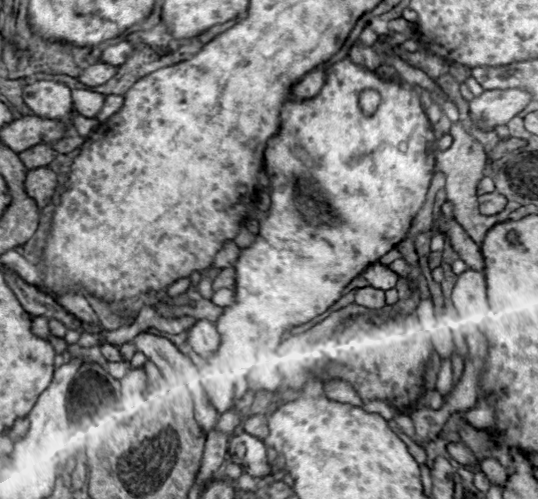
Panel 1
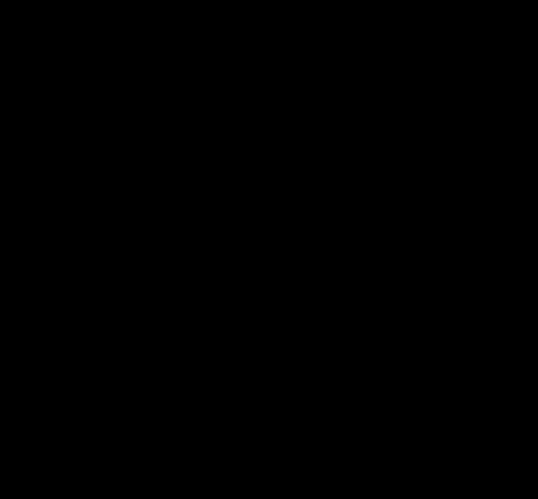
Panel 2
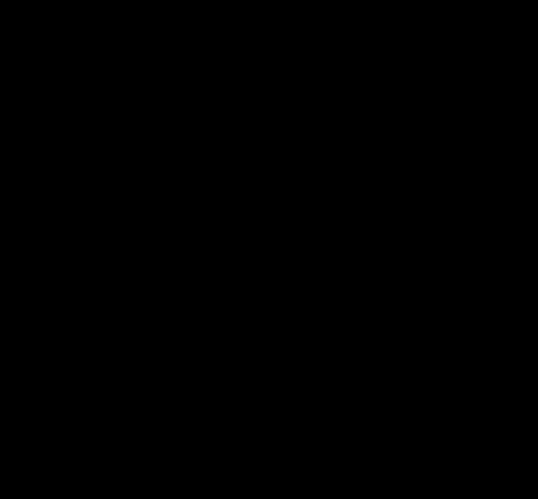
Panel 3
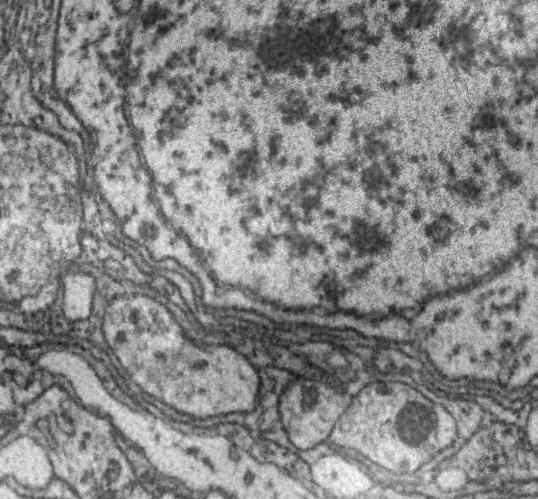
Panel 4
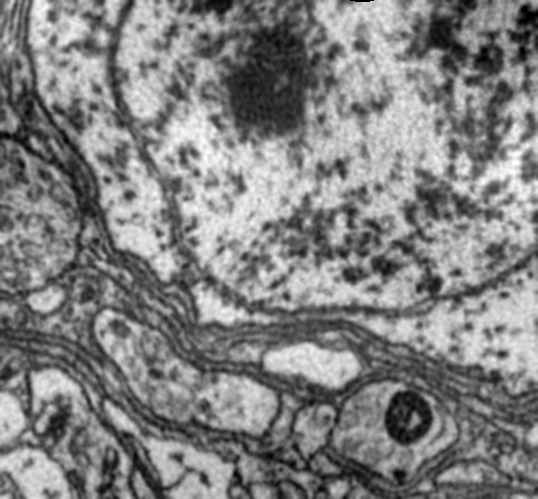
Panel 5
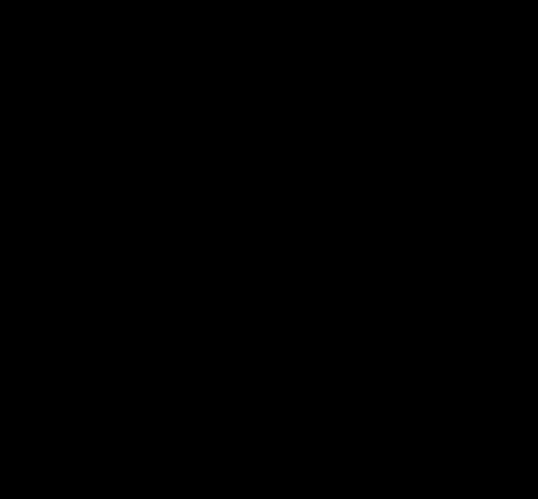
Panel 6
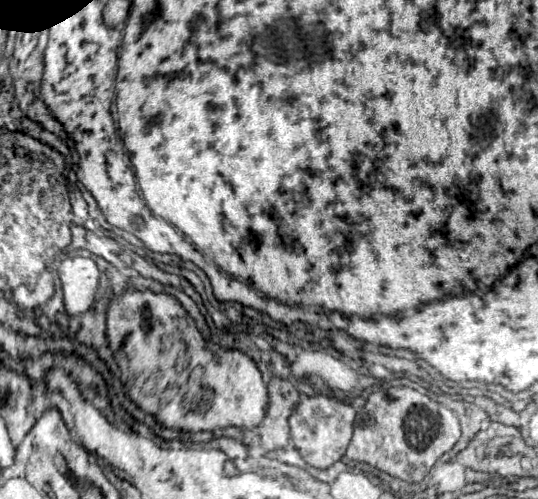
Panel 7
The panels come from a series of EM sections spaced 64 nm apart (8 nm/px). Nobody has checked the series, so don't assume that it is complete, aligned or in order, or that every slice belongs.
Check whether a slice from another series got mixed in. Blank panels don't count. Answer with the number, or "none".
1

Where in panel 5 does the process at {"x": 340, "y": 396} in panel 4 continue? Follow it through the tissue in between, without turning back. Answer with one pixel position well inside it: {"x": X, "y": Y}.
{"x": 313, "y": 426}

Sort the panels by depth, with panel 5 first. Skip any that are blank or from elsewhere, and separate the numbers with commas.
5, 7, 4

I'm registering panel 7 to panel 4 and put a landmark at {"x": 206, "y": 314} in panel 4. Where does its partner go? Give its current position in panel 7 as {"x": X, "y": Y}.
{"x": 219, "y": 307}

